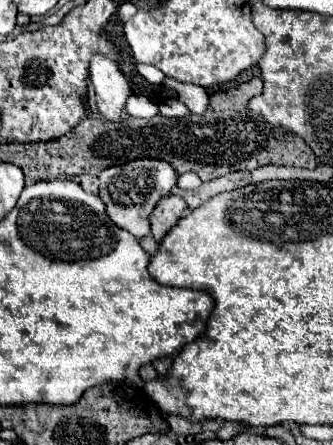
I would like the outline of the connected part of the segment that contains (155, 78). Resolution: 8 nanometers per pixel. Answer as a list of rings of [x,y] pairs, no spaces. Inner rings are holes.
[[[137,62],[137,70],[151,82],[151,84],[157,84],[157,86],[161,86],[163,84],[163,80],[165,80],[165,76],[161,74],[161,70],[159,68],[155,68],[155,66],[147,66],[147,64],[139,64]]]

